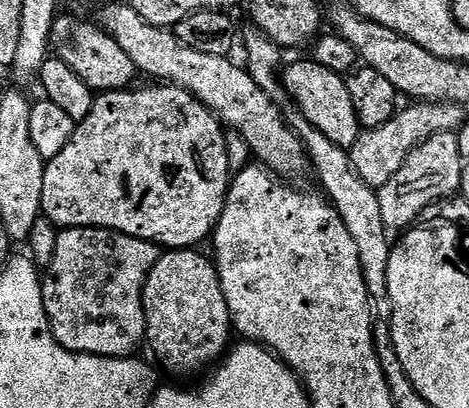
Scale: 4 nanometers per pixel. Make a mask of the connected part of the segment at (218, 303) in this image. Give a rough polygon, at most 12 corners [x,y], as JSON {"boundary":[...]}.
{"boundary":[[158,254],[141,294],[165,371],[212,368],[231,346],[214,260]]}

